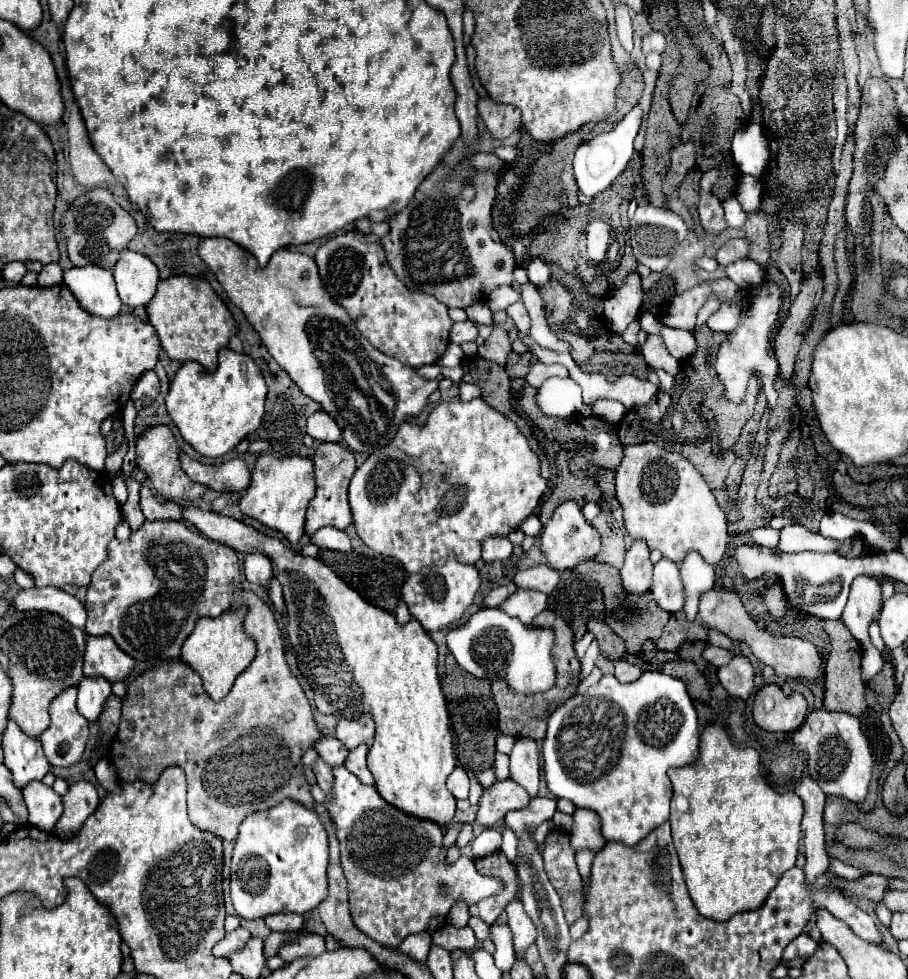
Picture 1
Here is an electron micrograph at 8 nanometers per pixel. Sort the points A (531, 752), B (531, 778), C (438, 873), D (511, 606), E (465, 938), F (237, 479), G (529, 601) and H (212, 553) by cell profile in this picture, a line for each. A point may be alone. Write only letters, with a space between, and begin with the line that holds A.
A B
C
D G
E
F
H

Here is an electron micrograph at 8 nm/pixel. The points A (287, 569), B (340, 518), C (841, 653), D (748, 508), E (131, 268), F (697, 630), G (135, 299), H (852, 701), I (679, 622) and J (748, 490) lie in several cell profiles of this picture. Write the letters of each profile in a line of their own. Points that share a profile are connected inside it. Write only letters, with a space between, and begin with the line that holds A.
A
B
C H
D J
E G
F I

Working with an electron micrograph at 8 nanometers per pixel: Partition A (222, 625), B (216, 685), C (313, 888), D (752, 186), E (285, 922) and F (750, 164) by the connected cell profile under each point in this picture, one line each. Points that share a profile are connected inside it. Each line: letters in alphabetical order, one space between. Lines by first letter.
A B
C
D
E
F

